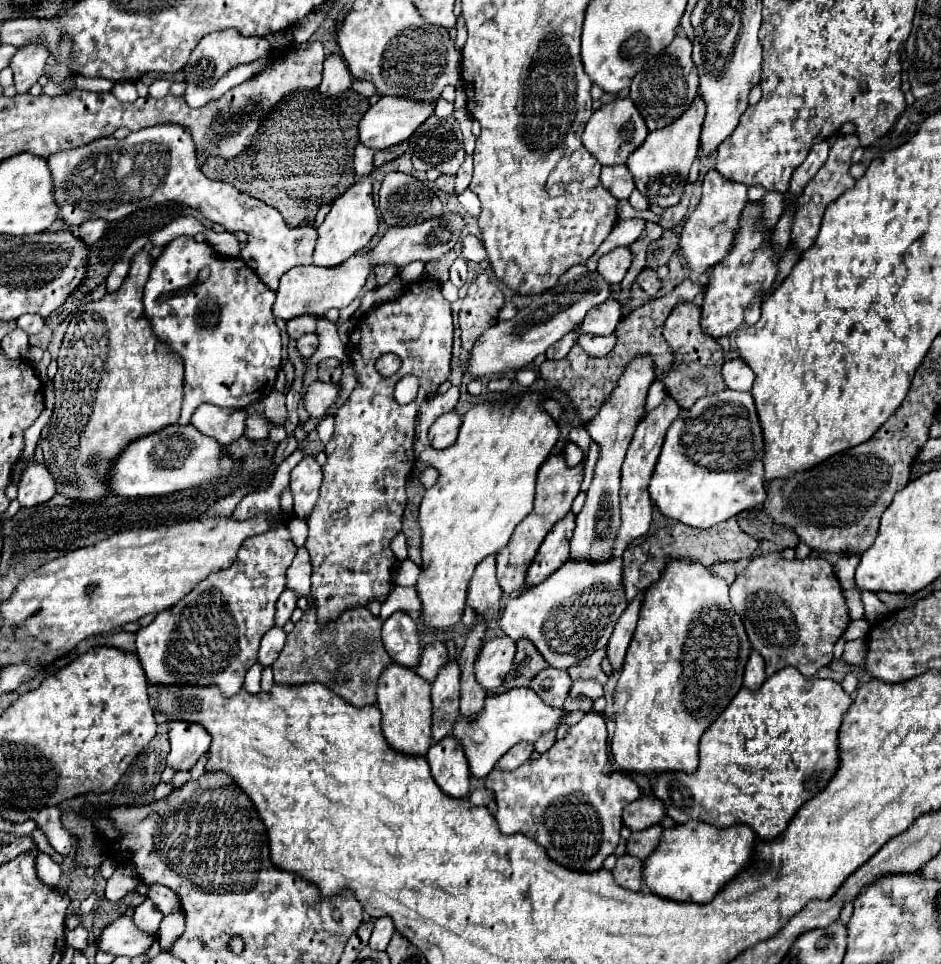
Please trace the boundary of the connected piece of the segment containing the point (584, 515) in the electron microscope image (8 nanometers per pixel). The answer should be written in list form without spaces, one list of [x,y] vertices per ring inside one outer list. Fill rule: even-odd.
[[[643,356],[633,360],[621,380],[617,382],[611,398],[601,406],[599,416],[595,416],[587,424],[587,432],[601,446],[601,456],[595,466],[595,478],[591,482],[591,488],[587,490],[587,500],[583,510],[577,514],[577,526],[573,532],[573,538],[569,542],[571,546],[571,558],[587,558],[595,560],[595,564],[603,564],[603,560],[609,560],[611,548],[615,544],[615,534],[619,532],[621,524],[621,512],[619,512],[619,476],[621,476],[621,464],[625,458],[625,450],[631,442],[631,436],[635,432],[637,422],[643,418],[645,398],[647,390],[653,384],[653,360],[649,356]]]

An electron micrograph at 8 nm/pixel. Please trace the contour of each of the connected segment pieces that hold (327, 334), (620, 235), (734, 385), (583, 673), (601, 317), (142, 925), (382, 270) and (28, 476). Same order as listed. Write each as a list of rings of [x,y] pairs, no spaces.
[[[319,316],[319,322],[317,322],[317,334],[319,334],[319,346],[315,350],[315,354],[311,358],[305,360],[305,366],[313,366],[313,364],[319,364],[321,360],[325,358],[337,358],[341,362],[345,362],[349,358],[349,352],[345,348],[345,344],[339,340],[337,336],[337,326],[327,322],[323,316]]]
[[[631,218],[631,220],[619,220],[617,222],[617,226],[613,228],[613,232],[609,234],[609,238],[601,244],[601,248],[583,264],[585,266],[585,270],[587,270],[587,274],[591,274],[591,272],[595,272],[595,266],[597,266],[597,262],[599,262],[599,258],[601,256],[605,256],[607,252],[611,252],[613,248],[617,248],[617,246],[629,246],[629,244],[633,244],[639,236],[641,236],[641,232],[645,230],[645,224],[647,224],[647,220],[643,220],[643,218]]]
[[[733,358],[733,360],[727,360],[723,364],[723,380],[725,380],[729,390],[743,392],[743,390],[753,388],[755,374],[751,372],[751,368],[741,358]]]
[[[601,648],[599,652],[591,654],[587,660],[579,660],[579,664],[571,666],[567,672],[569,672],[569,676],[571,676],[573,680],[577,680],[577,678],[595,678],[595,680],[599,680],[601,684],[607,684],[609,676],[601,670],[601,660],[603,660],[605,656],[607,656],[607,648]]]
[[[605,300],[603,304],[599,304],[599,308],[591,308],[591,312],[587,312],[581,330],[583,332],[607,332],[607,330],[615,330],[617,322],[621,320],[621,304],[617,300]]]
[[[149,898],[141,906],[137,906],[133,912],[133,924],[141,932],[147,932],[147,934],[157,934],[161,920],[163,920],[163,914],[159,912],[159,908]]]
[[[377,266],[375,268],[375,278],[377,278],[377,286],[385,286],[391,282],[391,278],[395,278],[395,266]]]
[[[31,460],[25,468],[21,482],[19,482],[19,496],[17,500],[21,506],[37,506],[55,496],[55,480],[51,478],[45,464]]]

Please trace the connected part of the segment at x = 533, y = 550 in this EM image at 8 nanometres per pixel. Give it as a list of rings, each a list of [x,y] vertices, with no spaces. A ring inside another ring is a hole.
[[[549,456],[541,464],[541,468],[537,472],[537,492],[535,492],[533,512],[515,528],[507,548],[503,548],[497,554],[497,580],[499,580],[499,586],[503,592],[511,594],[511,592],[523,592],[527,588],[527,584],[525,584],[527,568],[531,566],[531,560],[535,558],[543,538],[553,528],[553,524],[571,510],[571,504],[573,504],[575,496],[579,494],[581,480],[583,480],[583,464],[569,468],[565,464],[563,456]]]

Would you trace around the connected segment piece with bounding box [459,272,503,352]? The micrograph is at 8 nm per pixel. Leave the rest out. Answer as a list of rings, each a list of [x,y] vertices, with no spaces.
[[[485,272],[479,274],[471,284],[467,296],[463,298],[459,310],[459,328],[465,350],[471,352],[475,340],[487,328],[491,328],[491,324],[495,324],[501,306],[503,306],[501,290],[493,282],[489,282],[489,276]]]

